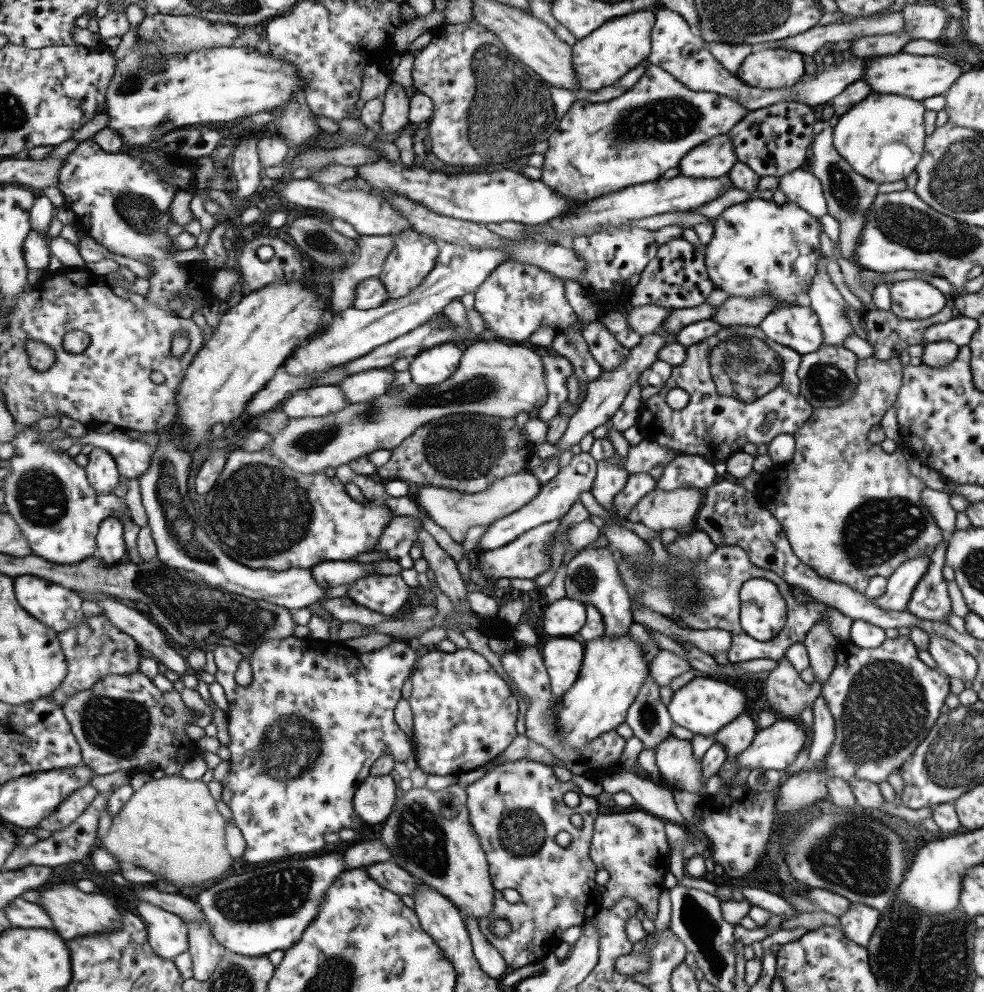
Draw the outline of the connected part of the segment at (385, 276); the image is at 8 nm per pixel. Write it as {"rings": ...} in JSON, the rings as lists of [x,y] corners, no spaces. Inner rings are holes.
{"rings":[[[415,228],[403,234],[397,234],[397,248],[387,258],[381,274],[383,286],[387,288],[387,292],[391,292],[389,300],[403,300],[411,296],[411,292],[415,292],[415,288],[419,288],[427,280],[427,276],[431,276],[431,272],[439,264],[439,254],[441,254],[441,244],[437,244],[429,236],[423,236]]]}

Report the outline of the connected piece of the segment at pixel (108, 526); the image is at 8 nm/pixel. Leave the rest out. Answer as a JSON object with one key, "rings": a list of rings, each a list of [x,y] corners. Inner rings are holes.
{"rings":[[[107,518],[99,530],[99,558],[105,564],[121,564],[125,560],[127,544],[123,536],[123,522],[119,518]]]}

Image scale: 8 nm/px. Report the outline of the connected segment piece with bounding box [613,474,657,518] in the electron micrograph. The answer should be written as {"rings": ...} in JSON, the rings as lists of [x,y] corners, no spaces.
{"rings":[[[631,474],[623,486],[623,490],[615,496],[613,508],[617,510],[619,518],[625,518],[631,508],[639,502],[641,496],[647,496],[647,492],[655,490],[657,482],[649,474]]]}

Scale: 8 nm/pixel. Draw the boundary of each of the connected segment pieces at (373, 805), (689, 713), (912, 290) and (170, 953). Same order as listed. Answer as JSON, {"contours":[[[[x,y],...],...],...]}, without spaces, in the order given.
{"contours":[[[[369,776],[365,784],[355,794],[355,812],[367,826],[385,824],[397,806],[399,778],[389,776]]],[[[701,676],[701,678],[693,678],[685,686],[681,686],[677,692],[673,692],[671,702],[667,704],[667,712],[673,724],[687,728],[693,734],[715,736],[721,728],[725,728],[727,724],[731,724],[737,716],[745,712],[745,696],[739,688],[733,688],[711,676]]],[[[905,280],[889,286],[891,314],[901,320],[927,320],[945,308],[943,292],[925,280]]],[[[135,900],[137,912],[147,922],[151,946],[155,952],[167,960],[173,960],[191,950],[191,926],[177,916],[153,902]]]]}

